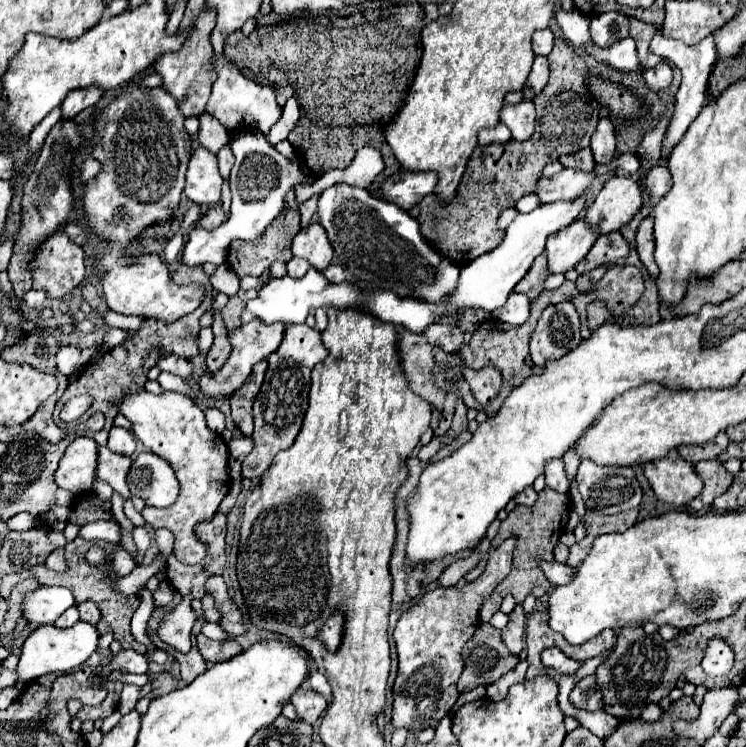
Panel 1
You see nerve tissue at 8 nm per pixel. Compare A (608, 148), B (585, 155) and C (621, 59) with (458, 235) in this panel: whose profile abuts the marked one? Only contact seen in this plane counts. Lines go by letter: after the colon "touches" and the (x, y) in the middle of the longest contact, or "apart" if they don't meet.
A: touches (593, 132)
B: touches (572, 151)
C: touches (583, 54)

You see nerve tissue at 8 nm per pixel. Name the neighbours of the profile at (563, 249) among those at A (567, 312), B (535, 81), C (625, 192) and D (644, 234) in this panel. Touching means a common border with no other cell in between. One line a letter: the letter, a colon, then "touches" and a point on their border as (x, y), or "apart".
A: apart
B: apart
C: touches (590, 226)
D: apart

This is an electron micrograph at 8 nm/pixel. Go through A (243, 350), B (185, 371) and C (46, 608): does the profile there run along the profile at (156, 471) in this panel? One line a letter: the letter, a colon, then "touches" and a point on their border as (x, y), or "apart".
A: apart
B: apart
C: apart

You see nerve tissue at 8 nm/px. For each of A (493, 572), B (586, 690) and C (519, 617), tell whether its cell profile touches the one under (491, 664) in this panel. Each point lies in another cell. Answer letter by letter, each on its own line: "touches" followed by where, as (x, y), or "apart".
A: touches (462, 659)
B: apart
C: touches (505, 646)

